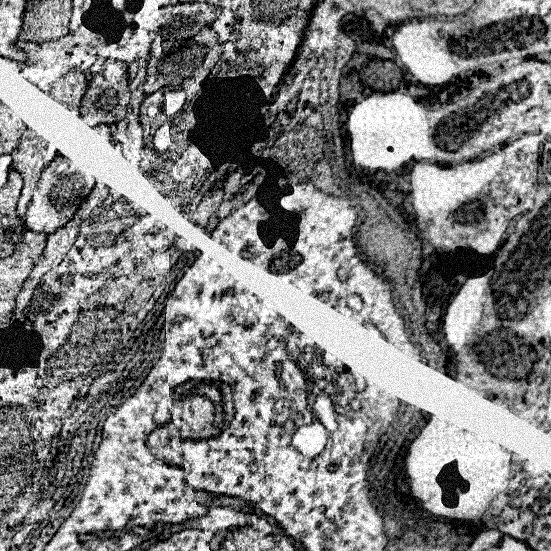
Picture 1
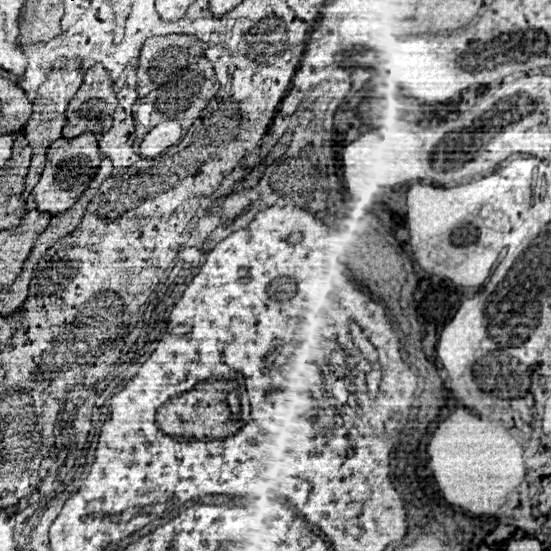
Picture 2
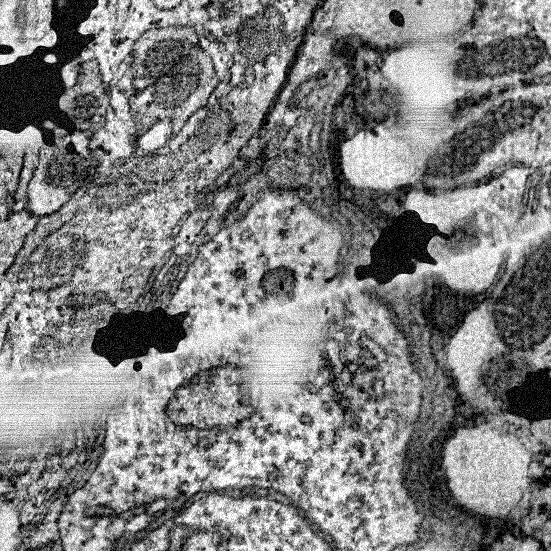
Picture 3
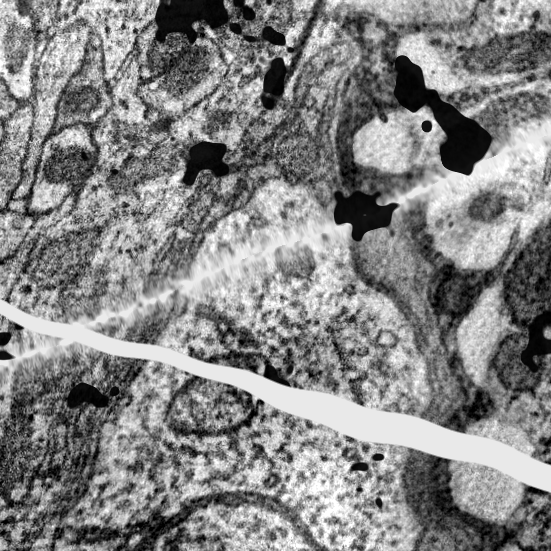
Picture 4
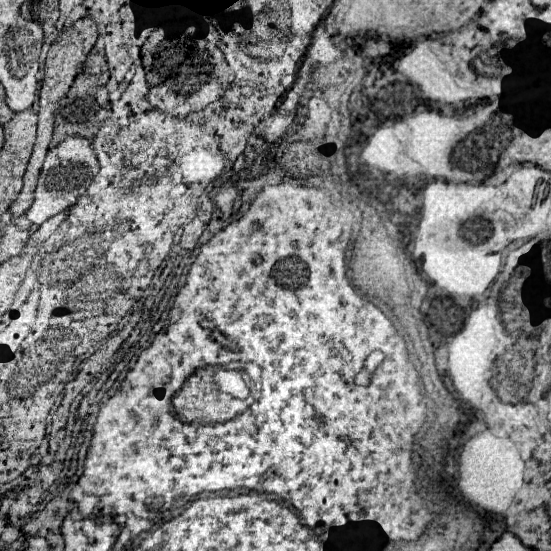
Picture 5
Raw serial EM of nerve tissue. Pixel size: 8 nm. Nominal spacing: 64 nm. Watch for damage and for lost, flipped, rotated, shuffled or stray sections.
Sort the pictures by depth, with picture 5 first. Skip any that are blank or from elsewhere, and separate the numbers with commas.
5, 4, 3, 2, 1

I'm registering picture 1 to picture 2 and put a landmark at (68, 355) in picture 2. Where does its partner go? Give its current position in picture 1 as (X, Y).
(61, 376)

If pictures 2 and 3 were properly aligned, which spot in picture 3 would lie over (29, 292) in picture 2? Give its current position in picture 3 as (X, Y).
(23, 286)

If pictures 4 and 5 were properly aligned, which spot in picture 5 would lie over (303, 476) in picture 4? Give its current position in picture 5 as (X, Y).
(301, 466)

